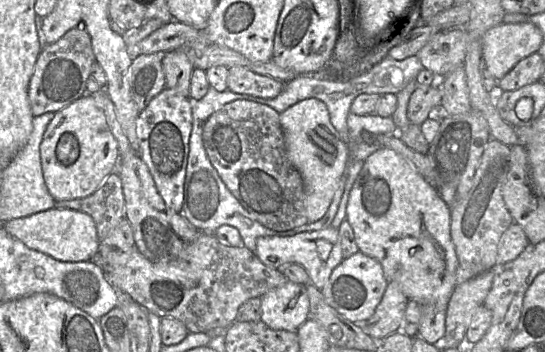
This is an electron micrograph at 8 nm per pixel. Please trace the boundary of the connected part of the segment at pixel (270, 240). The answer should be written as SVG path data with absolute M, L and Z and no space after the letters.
M328 227L319 231L303 232L289 237L259 237L256 241L256 256L272 269L282 269L288 264L299 264L309 275L310 284L321 290L333 270L344 260L338 229Z

